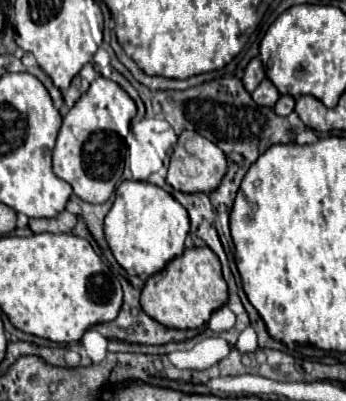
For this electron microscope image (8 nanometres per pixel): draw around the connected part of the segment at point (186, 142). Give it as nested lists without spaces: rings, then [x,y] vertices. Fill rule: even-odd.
[[[183,131],[179,135],[179,143],[175,145],[175,151],[171,155],[171,165],[169,165],[169,173],[167,173],[167,183],[173,189],[185,191],[185,193],[195,193],[195,191],[213,191],[219,183],[221,177],[225,175],[225,153],[221,153],[221,149],[217,149],[217,145],[213,145],[209,139],[201,137],[199,133],[193,131]]]

